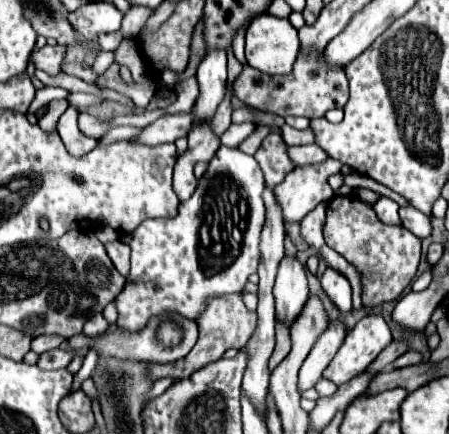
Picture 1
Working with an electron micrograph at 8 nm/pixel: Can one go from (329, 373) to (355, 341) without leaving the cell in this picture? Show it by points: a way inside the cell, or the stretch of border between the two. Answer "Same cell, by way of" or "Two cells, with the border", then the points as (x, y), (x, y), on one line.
Same cell, by way of (357, 353)

